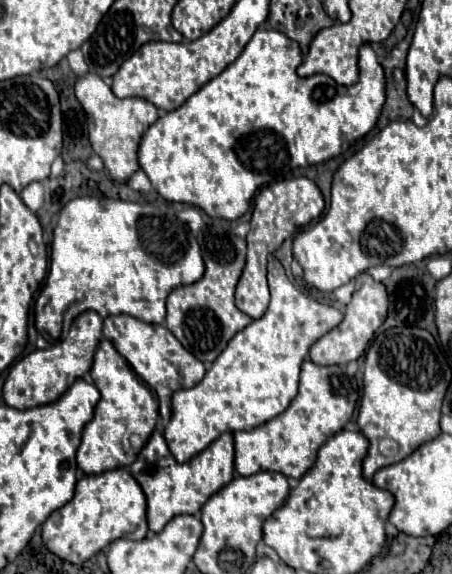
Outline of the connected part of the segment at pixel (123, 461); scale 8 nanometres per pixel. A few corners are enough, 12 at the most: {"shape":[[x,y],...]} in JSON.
{"shape":[[101,340],[91,378],[101,392],[77,462],[87,472],[131,466],[131,436],[159,420],[153,392]]}

